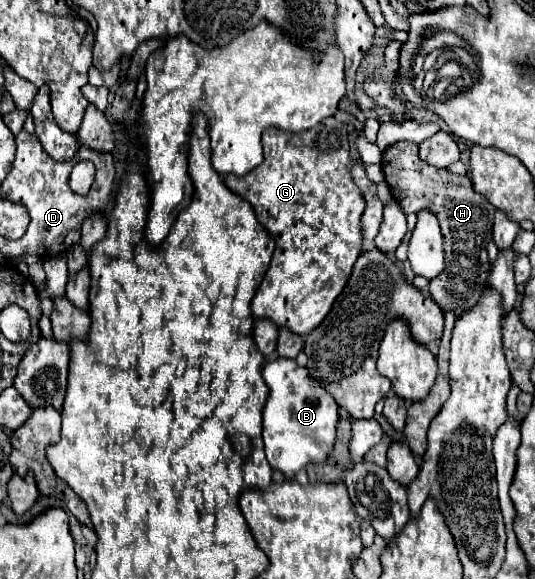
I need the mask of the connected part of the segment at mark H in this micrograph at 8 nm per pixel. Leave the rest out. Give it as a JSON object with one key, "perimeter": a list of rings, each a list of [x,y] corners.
{"perimeter":[[[397,142],[389,146],[383,152],[385,182],[405,214],[427,208],[437,216],[445,244],[445,270],[429,282],[429,294],[443,312],[453,312],[459,318],[479,302],[487,288],[487,278],[491,274],[487,242],[493,238],[495,208],[473,190],[469,176],[457,176],[449,170],[429,166],[419,158],[417,150],[419,146],[413,142]]]}

